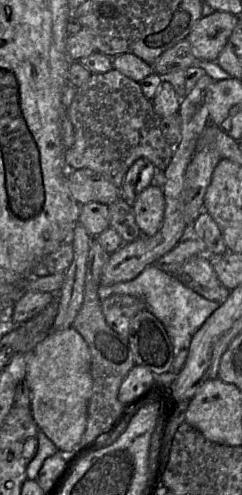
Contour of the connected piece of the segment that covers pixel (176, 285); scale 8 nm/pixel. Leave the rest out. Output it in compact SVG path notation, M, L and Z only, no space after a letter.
M155 263L145 267L134 279L110 286L101 286L98 295L102 300L111 295L131 295L140 298L145 303L145 309L138 312L132 319L128 334L128 343L132 351L135 365L149 369L156 376L167 376L172 368L175 355L183 348L189 348L192 336L204 324L221 303L211 301L185 286L174 275L160 269Z

